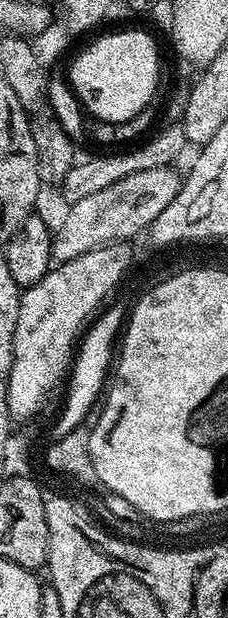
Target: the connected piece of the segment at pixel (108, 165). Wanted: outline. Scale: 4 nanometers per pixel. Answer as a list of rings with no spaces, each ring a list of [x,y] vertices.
[[[175,122],[175,124],[169,125],[168,128],[163,128],[159,133],[157,132],[146,142],[143,142],[148,142],[148,144],[140,143],[135,146],[140,146],[140,148],[132,147],[130,150],[120,151],[123,152],[120,156],[95,156],[92,160],[80,159],[76,162],[61,185],[63,196],[67,199],[66,203],[72,205],[81,202],[81,198],[89,198],[89,194],[97,194],[97,190],[105,190],[105,186],[113,186],[113,182],[121,182],[121,178],[129,178],[129,174],[137,174],[137,170],[151,170],[174,165],[176,163],[174,160],[186,148],[189,148],[189,141],[182,123]]]

